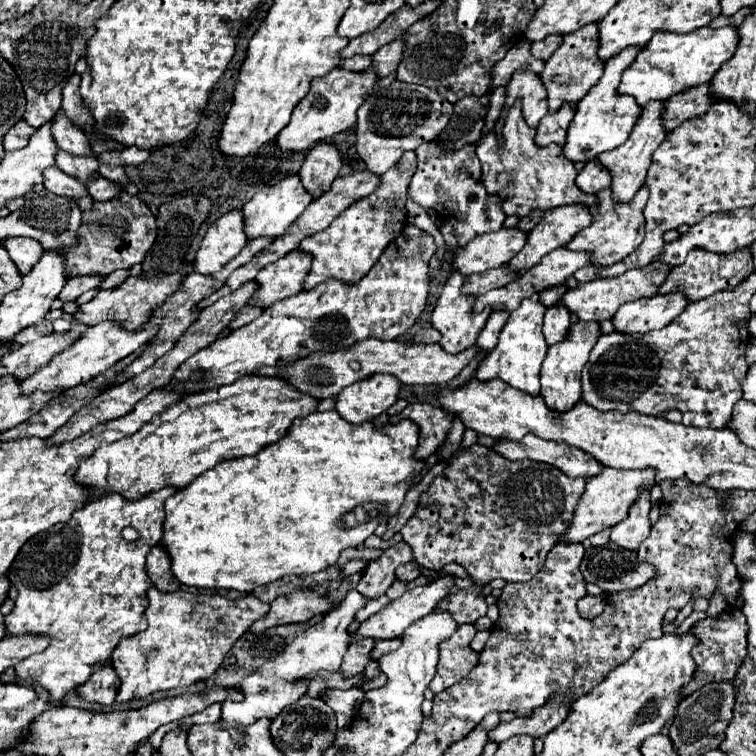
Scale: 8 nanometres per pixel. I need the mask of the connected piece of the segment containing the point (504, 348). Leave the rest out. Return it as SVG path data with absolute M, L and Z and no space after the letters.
M531 295L521 301L521 305L511 311L505 327L501 329L499 343L495 345L493 351L487 353L487 357L481 361L477 367L477 379L487 381L487 379L501 379L507 385L525 391L529 395L539 395L539 369L547 353L547 343L543 339L541 327L543 327L543 313L545 307L539 303L539 295Z

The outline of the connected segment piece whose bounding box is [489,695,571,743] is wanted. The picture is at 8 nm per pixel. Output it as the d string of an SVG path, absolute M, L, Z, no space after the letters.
M565 695L563 699L555 697L551 701L551 707L539 707L531 719L513 719L509 723L499 723L491 733L489 741L501 743L513 735L531 735L531 737L545 737L551 729L555 729L569 713L571 699Z

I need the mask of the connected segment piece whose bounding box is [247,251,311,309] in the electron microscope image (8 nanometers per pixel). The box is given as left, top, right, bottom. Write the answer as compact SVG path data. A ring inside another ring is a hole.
M291 251L283 259L263 267L263 271L259 271L255 277L259 289L253 293L247 305L265 309L275 301L297 295L303 279L307 277L309 265L311 259L307 259L307 255L301 255L301 251Z

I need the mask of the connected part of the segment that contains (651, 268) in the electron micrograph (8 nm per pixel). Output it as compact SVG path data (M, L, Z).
M649 263L647 267L631 269L631 271L623 273L621 277L615 277L615 279L597 279L597 281L583 283L583 285L579 283L575 289L567 289L565 295L557 301L557 305L559 303L565 305L581 321L597 321L599 323L603 319L611 319L615 315L617 307L621 307L623 303L657 295L657 289L665 281L667 275L669 275L667 267L655 267L655 263Z

